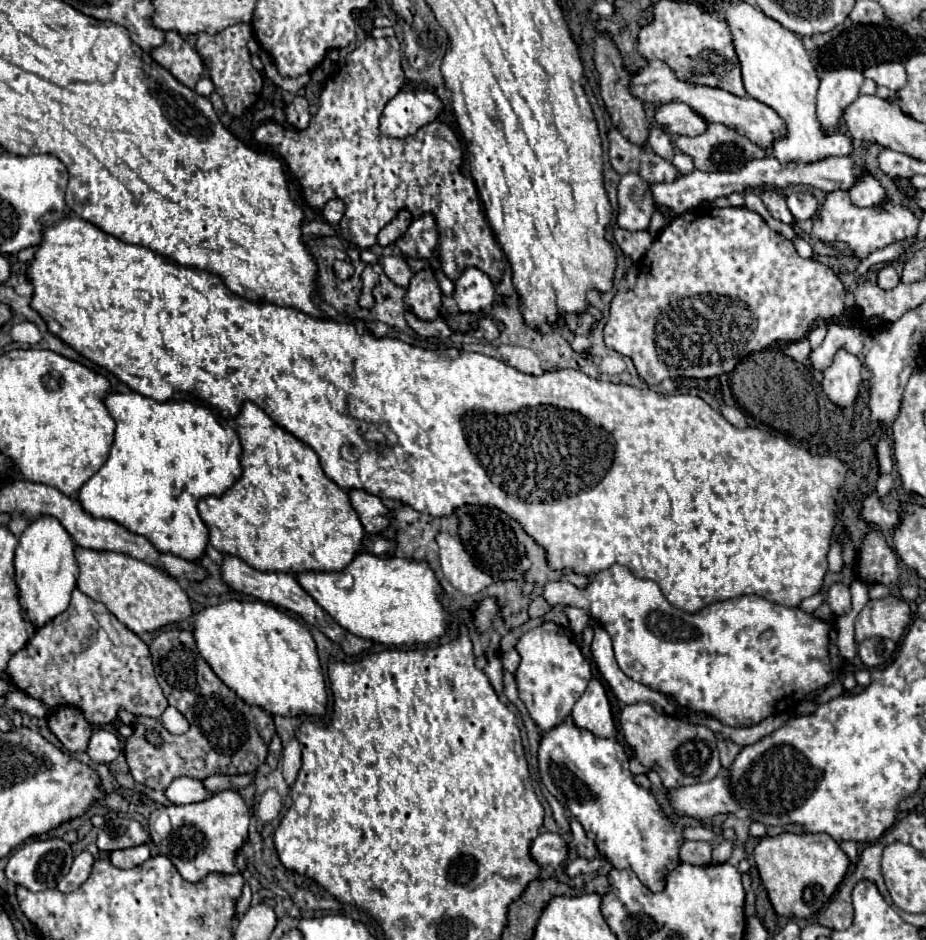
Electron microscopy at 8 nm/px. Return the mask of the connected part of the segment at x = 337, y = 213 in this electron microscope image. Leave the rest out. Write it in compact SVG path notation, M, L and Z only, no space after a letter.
M333 198L323 206L323 216L329 224L337 224L343 218L343 212L345 212L345 206L339 198Z

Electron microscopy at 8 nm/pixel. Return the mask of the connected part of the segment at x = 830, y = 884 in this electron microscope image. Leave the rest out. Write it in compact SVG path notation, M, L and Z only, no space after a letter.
M781 832L775 836L763 836L755 846L753 858L775 912L779 916L795 918L809 918L811 914L821 910L837 890L849 866L847 854L831 836L807 832Z

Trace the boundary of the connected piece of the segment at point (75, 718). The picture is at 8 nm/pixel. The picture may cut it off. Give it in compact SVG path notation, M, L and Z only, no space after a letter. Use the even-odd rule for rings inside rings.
M59 706L49 716L49 728L69 752L85 752L93 728L85 714L73 706Z

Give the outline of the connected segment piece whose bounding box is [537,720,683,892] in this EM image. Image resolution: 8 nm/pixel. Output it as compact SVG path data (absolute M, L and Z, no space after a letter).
M571 720L559 722L541 736L539 774L545 788L581 822L613 868L627 868L653 892L663 888L663 878L679 866L681 828L675 828L661 812L649 790L633 782L629 758L613 738L599 738Z

